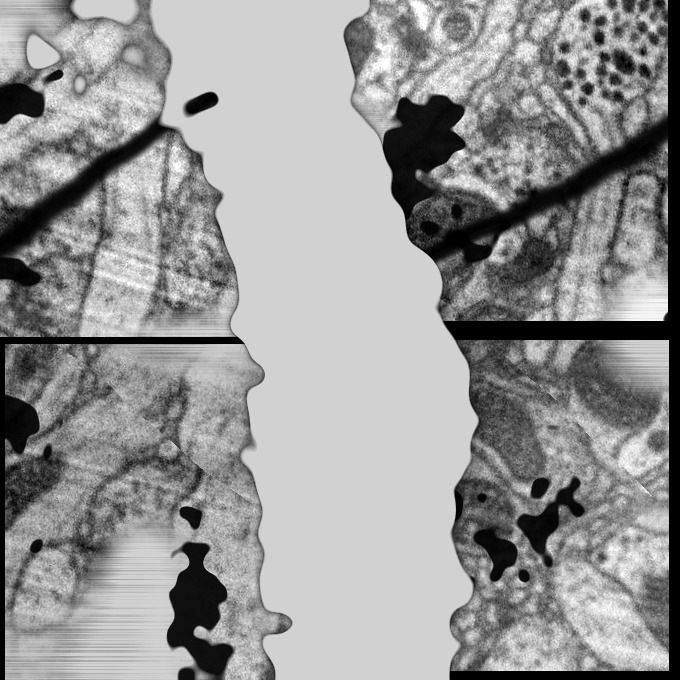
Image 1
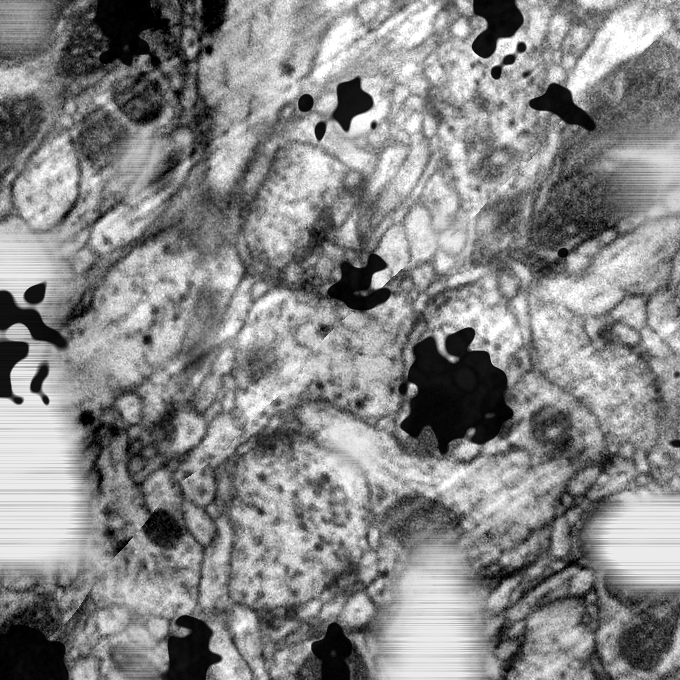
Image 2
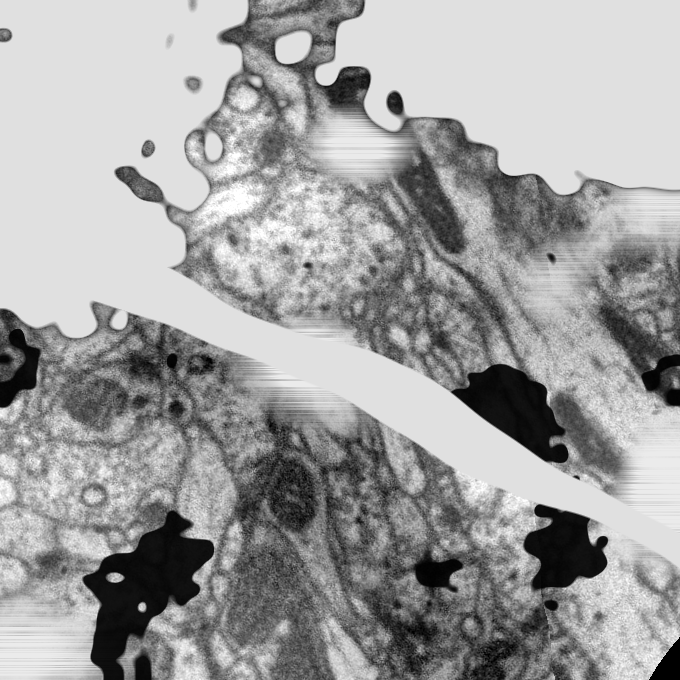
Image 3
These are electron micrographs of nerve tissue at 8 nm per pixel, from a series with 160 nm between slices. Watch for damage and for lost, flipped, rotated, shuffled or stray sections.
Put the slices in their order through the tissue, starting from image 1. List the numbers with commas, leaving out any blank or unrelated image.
1, 3, 2

